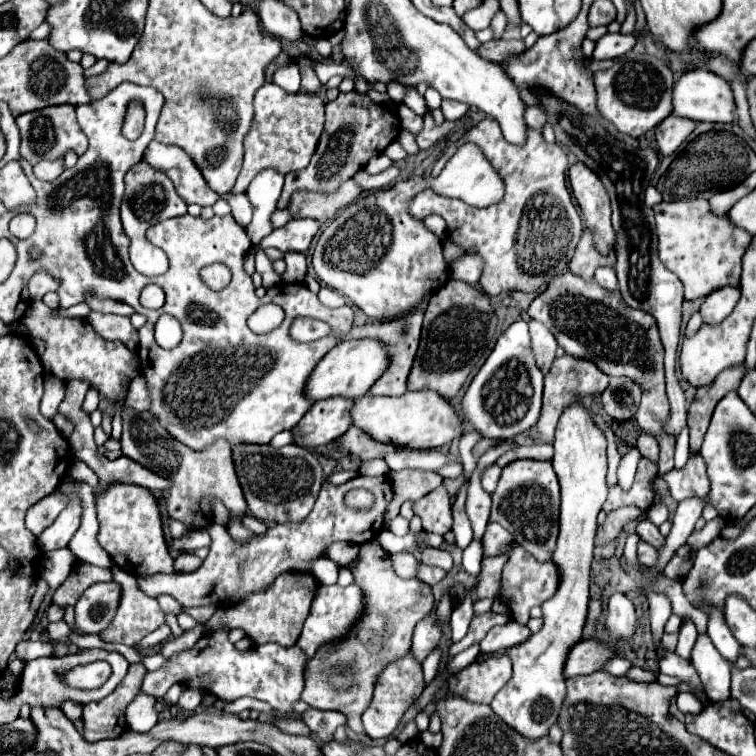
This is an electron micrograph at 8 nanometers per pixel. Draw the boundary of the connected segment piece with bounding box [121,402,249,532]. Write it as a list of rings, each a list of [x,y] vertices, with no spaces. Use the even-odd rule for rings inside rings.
[[[121,404],[121,418],[123,418],[123,434],[121,434],[121,448],[123,454],[131,460],[147,466],[155,474],[161,474],[173,482],[169,490],[165,490],[167,510],[169,516],[175,520],[181,520],[189,530],[205,528],[211,522],[211,506],[209,498],[219,498],[227,510],[231,510],[233,516],[243,518],[249,514],[247,502],[243,498],[233,460],[231,460],[231,446],[227,440],[219,438],[211,446],[207,446],[203,452],[195,452],[189,446],[181,444],[177,438],[173,438],[159,422],[157,416],[151,412],[137,412],[129,410],[127,404]],[[205,504],[205,514],[201,514]]]

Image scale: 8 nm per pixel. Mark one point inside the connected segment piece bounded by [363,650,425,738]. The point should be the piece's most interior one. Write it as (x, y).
(400, 683)

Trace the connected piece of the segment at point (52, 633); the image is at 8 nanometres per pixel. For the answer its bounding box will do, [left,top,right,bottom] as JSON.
[47,622,73,646]

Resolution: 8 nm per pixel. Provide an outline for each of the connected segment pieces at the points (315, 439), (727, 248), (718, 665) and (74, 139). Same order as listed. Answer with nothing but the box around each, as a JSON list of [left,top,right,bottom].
[[291,398,353,448],[653,200,751,300],[691,634,731,700],[17,106,87,164]]

